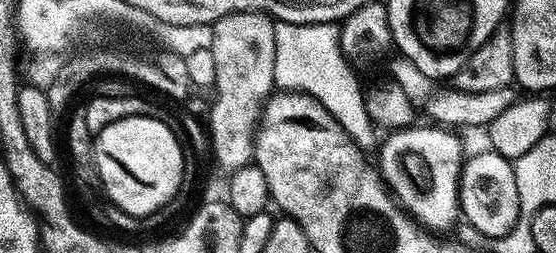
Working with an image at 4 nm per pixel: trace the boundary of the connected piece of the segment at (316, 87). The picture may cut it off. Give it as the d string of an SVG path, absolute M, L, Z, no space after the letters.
M276 21L274 28L274 80L283 92L309 95L350 134L364 150L375 142L376 129L365 106L365 92L353 74L352 65L341 53L339 31L332 24L297 24Z

